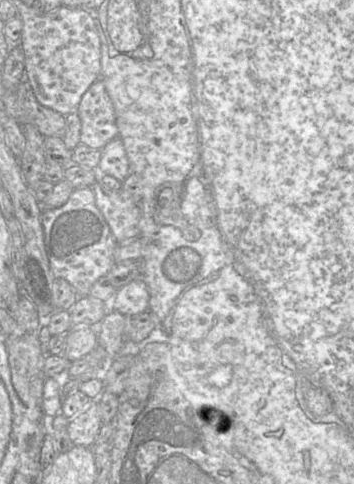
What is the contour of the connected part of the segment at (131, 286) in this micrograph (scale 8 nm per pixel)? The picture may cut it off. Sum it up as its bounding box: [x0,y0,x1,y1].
[112,279,149,316]

